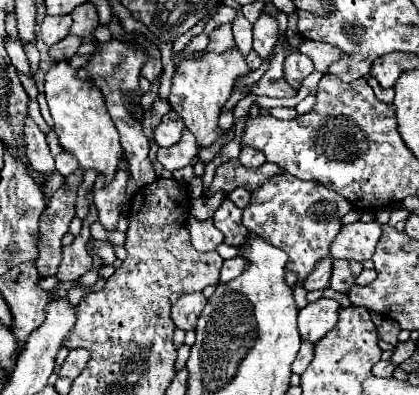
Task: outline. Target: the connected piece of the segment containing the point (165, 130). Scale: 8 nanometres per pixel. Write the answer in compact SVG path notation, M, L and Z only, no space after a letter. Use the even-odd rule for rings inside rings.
M173 109L163 117L163 121L155 127L155 143L159 147L171 147L175 145L181 135L185 131L183 121L177 117L177 113L173 113Z

